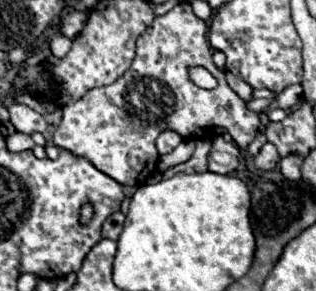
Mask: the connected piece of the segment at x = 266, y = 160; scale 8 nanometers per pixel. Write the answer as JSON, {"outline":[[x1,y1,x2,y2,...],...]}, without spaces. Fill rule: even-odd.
{"outline":[[265,144,261,148,261,152,255,156,255,168,263,170,263,172,275,170,277,162,279,162,279,152,277,152,277,148,273,144]]}

